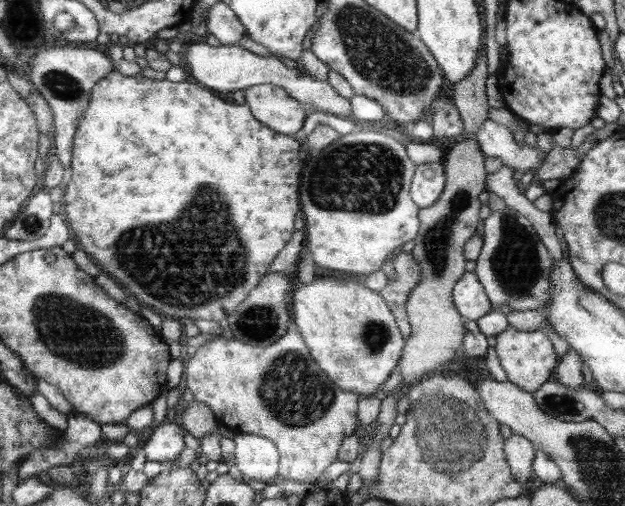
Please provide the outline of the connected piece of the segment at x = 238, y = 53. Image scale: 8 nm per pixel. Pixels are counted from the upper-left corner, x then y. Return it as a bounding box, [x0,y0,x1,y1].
[177,42,352,118]

